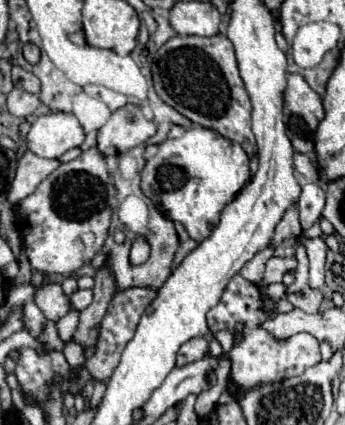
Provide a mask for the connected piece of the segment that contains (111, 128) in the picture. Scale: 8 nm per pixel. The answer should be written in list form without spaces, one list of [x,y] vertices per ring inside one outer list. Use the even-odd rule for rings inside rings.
[[[126,104],[112,112],[110,120],[98,132],[98,150],[104,156],[120,156],[134,146],[144,144],[156,134],[156,122],[148,120],[140,106]]]

